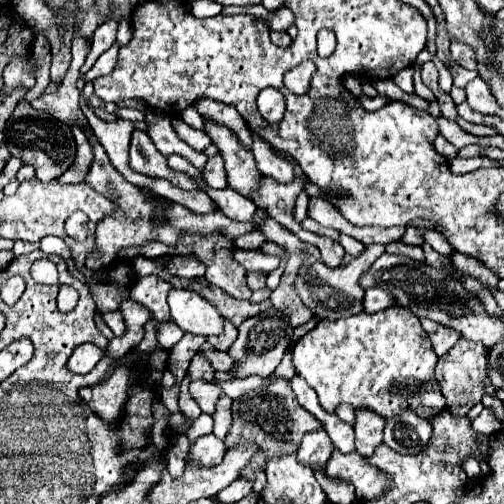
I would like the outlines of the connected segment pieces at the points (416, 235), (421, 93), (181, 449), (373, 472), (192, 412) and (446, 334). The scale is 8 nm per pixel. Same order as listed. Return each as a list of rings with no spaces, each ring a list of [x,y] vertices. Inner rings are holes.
[[[409,226],[407,232],[405,232],[405,236],[403,236],[399,242],[403,242],[403,244],[413,244],[413,246],[421,246],[421,244],[423,244],[423,238],[421,238],[421,232],[419,232],[417,228]]]
[[[415,65],[414,66],[414,93],[417,94],[417,96],[427,100],[427,101],[434,101],[437,100],[433,92],[423,84],[421,75],[420,75],[420,66]]]
[[[177,434],[175,442],[171,444],[169,452],[167,452],[167,458],[169,458],[169,472],[173,476],[181,476],[183,474],[183,462],[185,462],[185,456],[189,454],[189,440],[185,434]]]
[[[335,450],[331,460],[327,462],[325,474],[329,478],[337,478],[337,480],[353,484],[357,500],[379,498],[391,486],[389,474],[383,474],[375,466],[369,466],[367,458],[363,458],[357,452],[341,454]]]
[[[185,374],[185,378],[179,384],[179,408],[189,420],[195,420],[201,414],[201,408],[197,406],[193,396],[189,394],[189,382],[191,382],[191,378],[189,378],[189,374]]]
[[[421,318],[421,326],[425,328],[427,336],[431,338],[431,344],[433,344],[433,350],[437,356],[447,354],[447,350],[451,350],[453,344],[459,340],[459,332],[455,332],[447,326],[441,326],[429,318]]]

